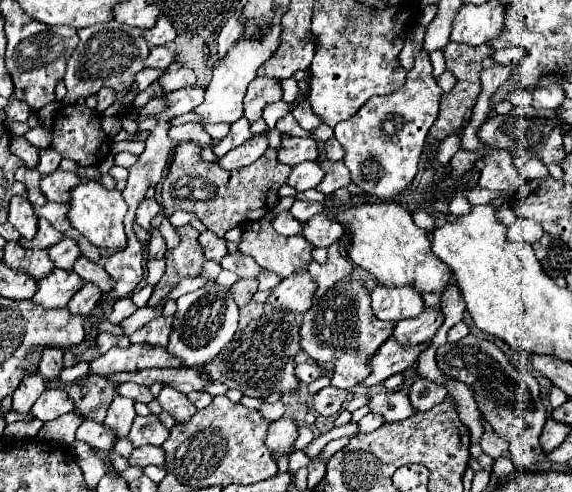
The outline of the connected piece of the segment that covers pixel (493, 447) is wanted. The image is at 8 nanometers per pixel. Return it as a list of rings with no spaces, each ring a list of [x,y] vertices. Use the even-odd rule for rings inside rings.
[[[485,431],[485,433],[481,435],[479,445],[481,445],[481,449],[483,449],[489,457],[493,457],[493,459],[503,457],[503,455],[509,455],[509,449],[507,449],[505,439],[503,439],[501,435],[497,435],[495,431]]]

